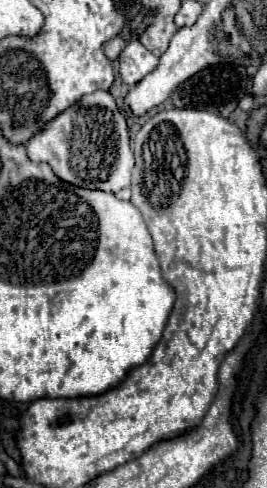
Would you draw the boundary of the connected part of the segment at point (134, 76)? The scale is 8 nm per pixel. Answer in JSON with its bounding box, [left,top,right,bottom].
[118,40,158,86]

